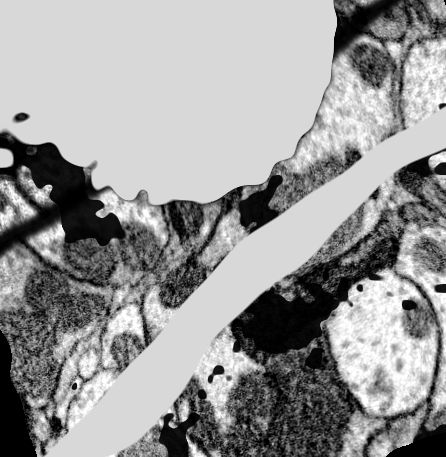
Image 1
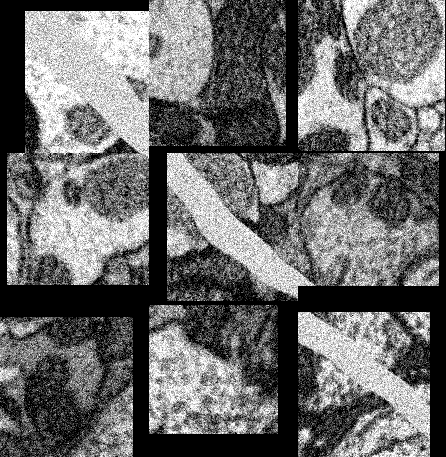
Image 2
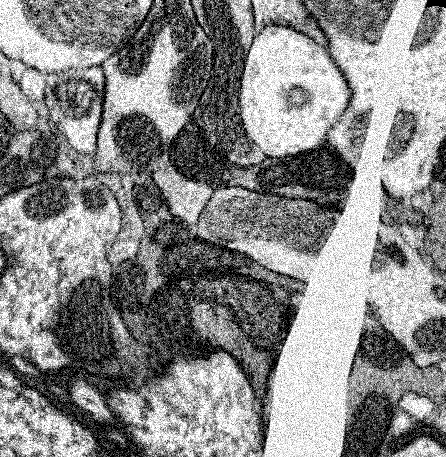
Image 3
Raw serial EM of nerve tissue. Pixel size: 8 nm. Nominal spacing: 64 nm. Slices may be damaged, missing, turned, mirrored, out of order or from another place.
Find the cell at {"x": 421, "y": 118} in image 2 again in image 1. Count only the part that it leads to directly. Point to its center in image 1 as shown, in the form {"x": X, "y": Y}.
{"x": 88, "y": 364}

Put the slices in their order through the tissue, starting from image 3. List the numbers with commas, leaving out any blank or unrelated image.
3, 2, 1

